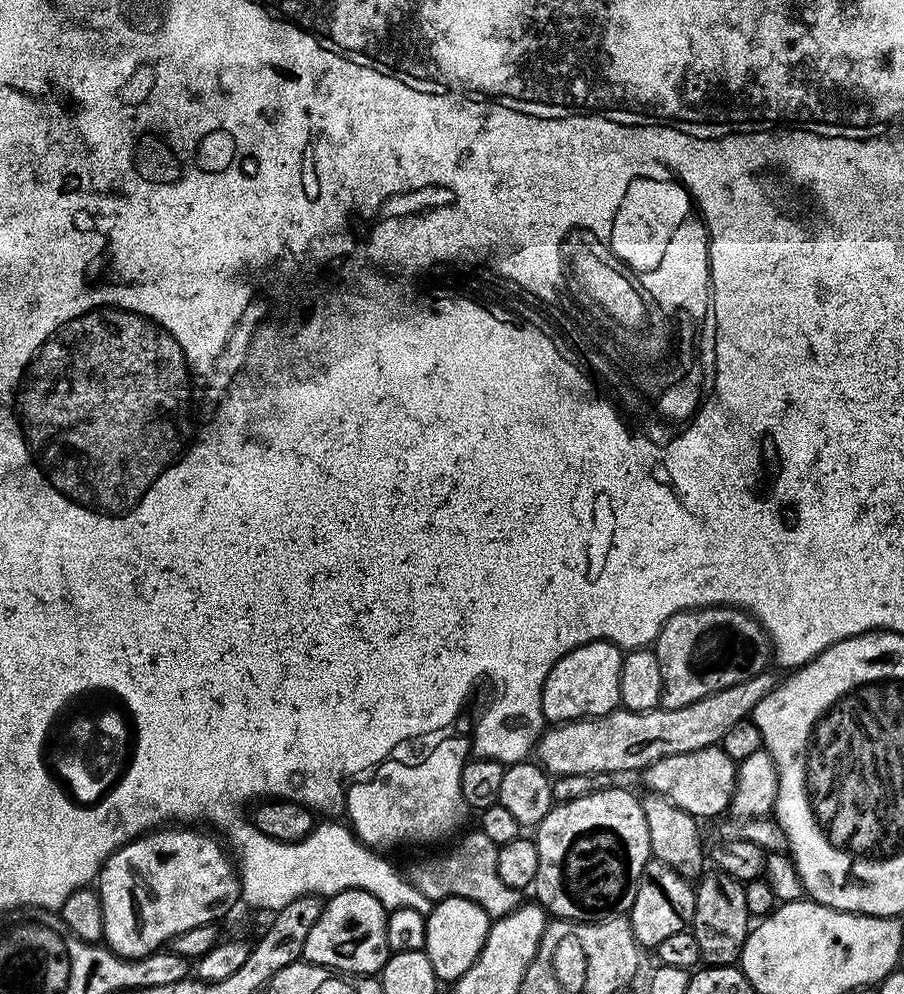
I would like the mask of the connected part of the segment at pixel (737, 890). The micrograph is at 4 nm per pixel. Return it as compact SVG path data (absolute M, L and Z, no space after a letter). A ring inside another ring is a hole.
M708 870L699 877L695 890L694 918L690 931L694 934L694 938L698 938L698 946L702 950L701 961L708 966L735 965L740 959L750 931L750 917L746 910L744 885L730 878L730 874L719 870Z

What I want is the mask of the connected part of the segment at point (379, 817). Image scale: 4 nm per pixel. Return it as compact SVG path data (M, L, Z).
M445 735L443 738L440 738L445 738L445 740L438 741L417 764L403 764L400 760L392 760L396 758L388 758L371 769L370 775L372 775L372 777L370 777L369 780L357 779L355 782L347 785L344 798L344 812L346 813L346 817L348 816L349 821L347 820L347 823L350 825L352 831L356 833L361 844L365 844L367 848L373 850L384 850L380 848L396 848L399 844L436 844L439 840L445 839L444 841L447 841L449 839L447 836L463 822L464 812L466 813L466 805L462 798L462 766L464 765L464 761L469 759L470 756L470 740L467 735L447 736L448 735Z

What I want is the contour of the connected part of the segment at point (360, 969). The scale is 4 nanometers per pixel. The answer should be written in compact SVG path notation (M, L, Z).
M351 888L337 896L329 896L322 910L322 918L314 922L306 938L303 959L342 974L379 973L390 955L386 942L387 917L388 912L382 902L374 898L374 894Z

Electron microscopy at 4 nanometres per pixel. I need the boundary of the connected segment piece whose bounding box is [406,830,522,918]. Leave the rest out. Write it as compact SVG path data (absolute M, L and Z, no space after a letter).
M473 830L466 833L457 844L451 844L447 845L449 848L445 852L428 856L425 860L410 865L408 872L406 871L406 879L433 902L451 896L461 896L470 902L478 902L478 906L482 906L482 910L486 910L492 918L505 916L520 907L521 893L506 886L506 882L498 878L498 845L490 842L484 832Z

